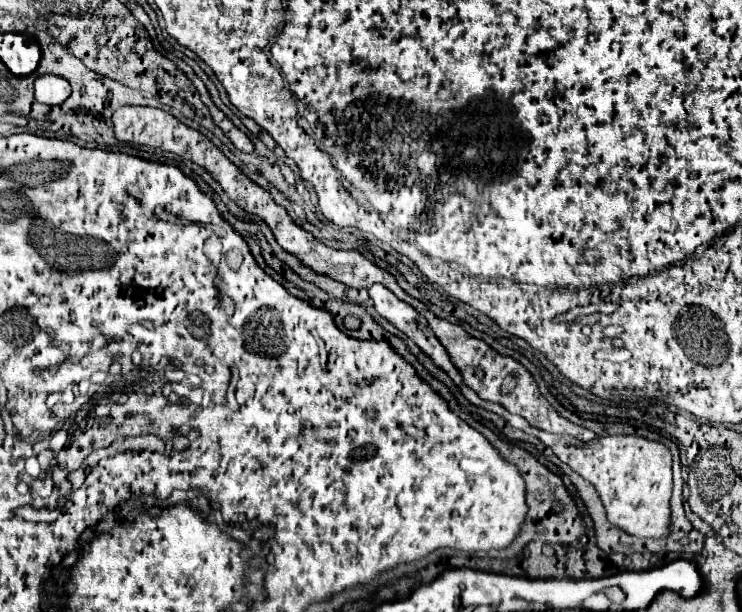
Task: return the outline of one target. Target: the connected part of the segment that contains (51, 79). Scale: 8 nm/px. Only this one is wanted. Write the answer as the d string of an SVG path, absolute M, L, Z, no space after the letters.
M40 75L34 81L34 95L44 105L62 105L70 97L70 83L60 75Z

